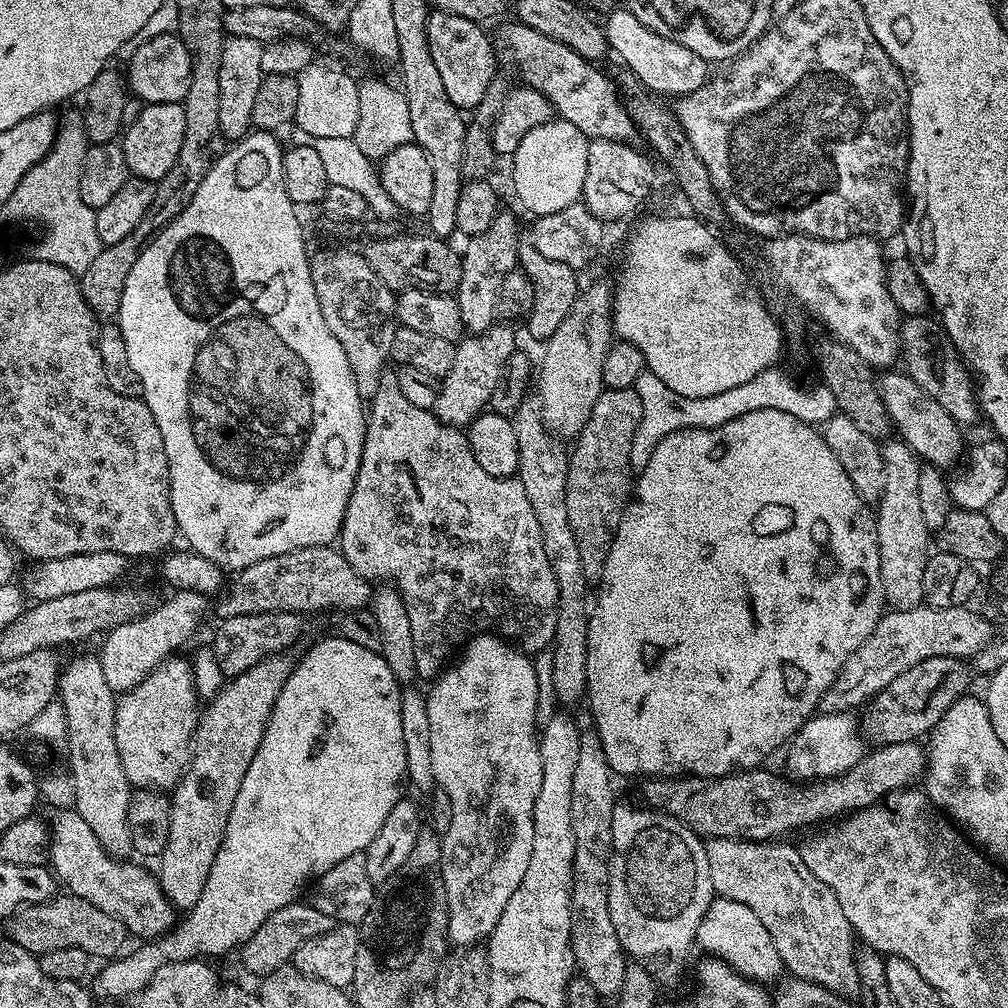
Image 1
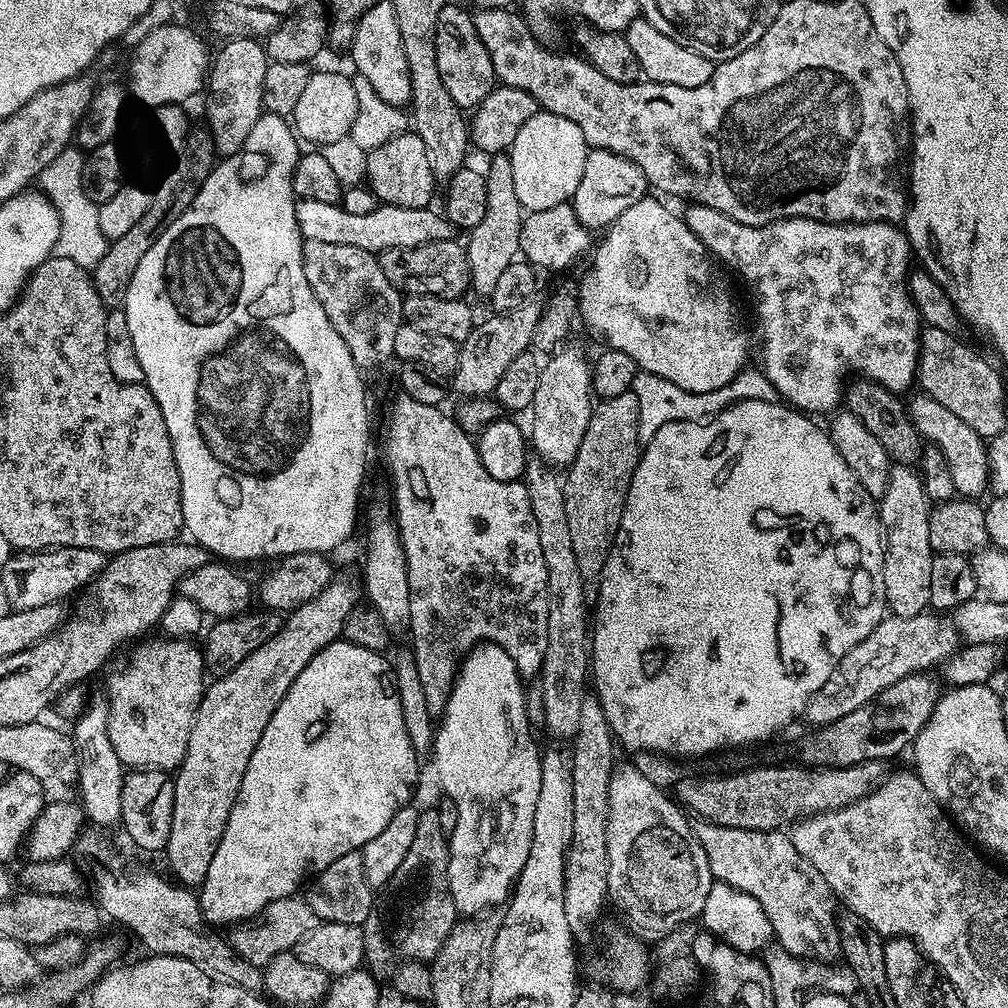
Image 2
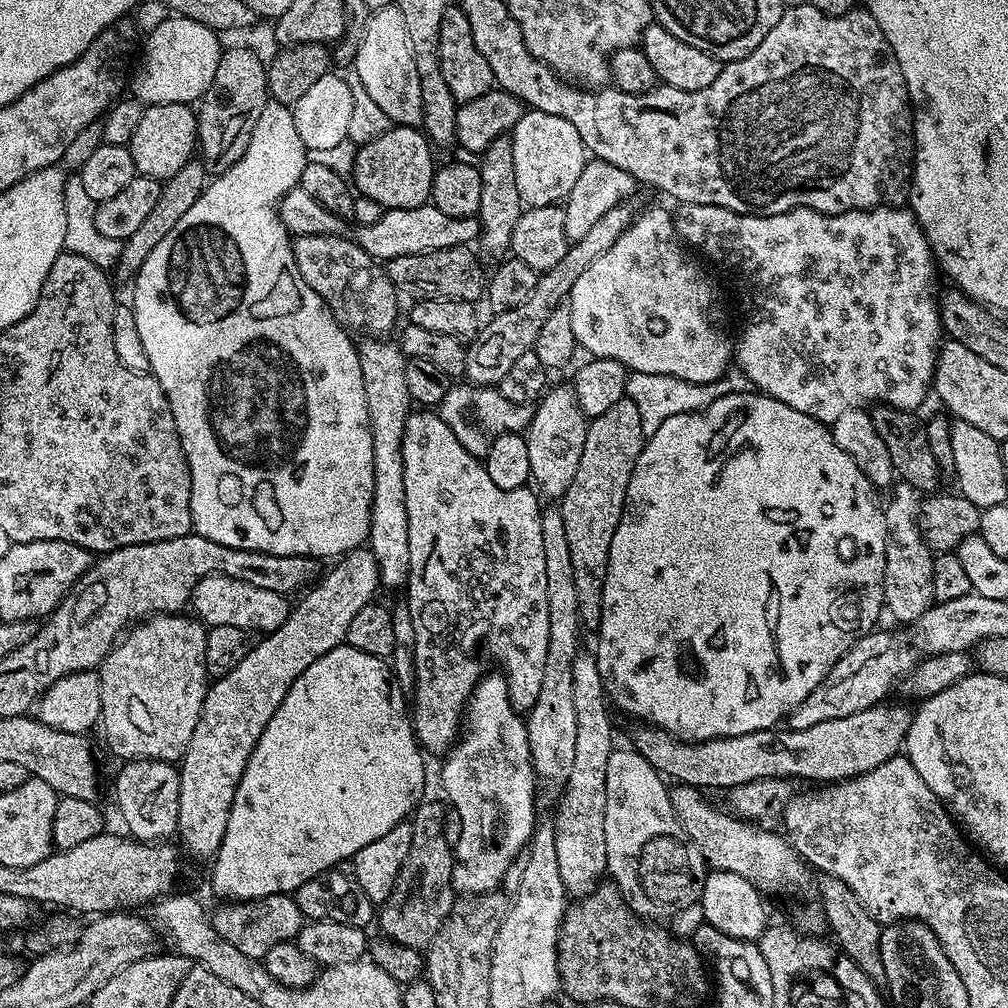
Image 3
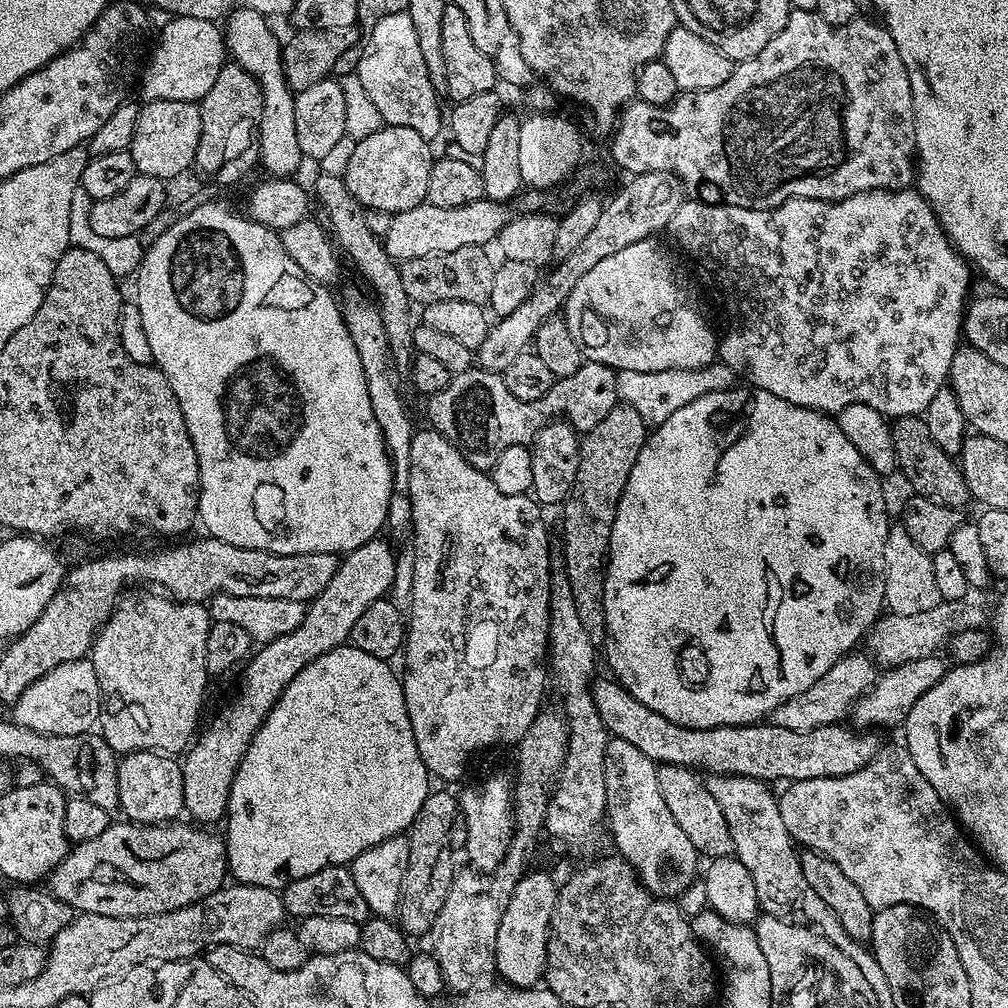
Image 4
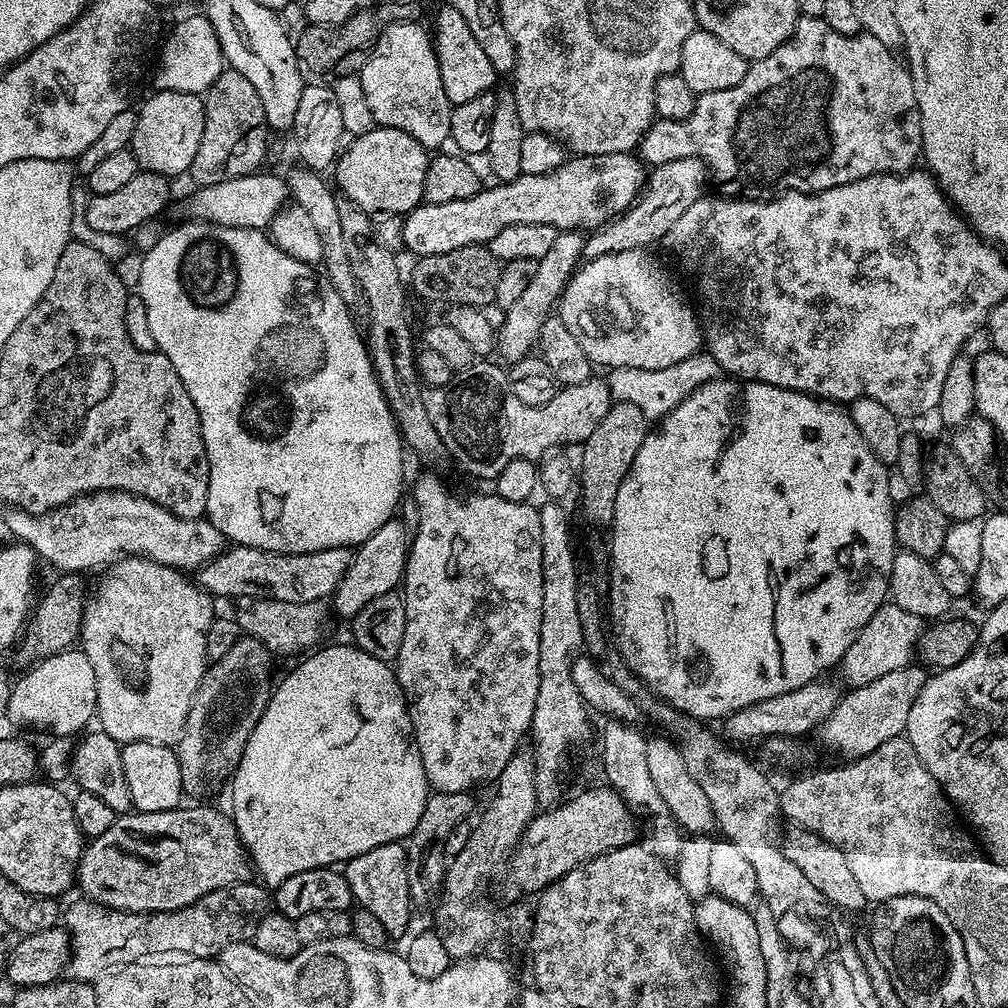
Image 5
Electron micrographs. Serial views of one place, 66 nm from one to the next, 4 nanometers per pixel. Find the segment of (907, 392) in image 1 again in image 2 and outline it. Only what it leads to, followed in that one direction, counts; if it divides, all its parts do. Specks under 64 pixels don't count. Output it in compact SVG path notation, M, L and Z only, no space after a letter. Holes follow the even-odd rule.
M917 394L906 404L908 419L918 430L921 441L938 446L942 450L942 458L946 458L946 466L950 470L950 478L954 478L957 493L964 498L980 498L988 488L988 450L985 441L958 414L946 410L942 402L934 402L934 398Z

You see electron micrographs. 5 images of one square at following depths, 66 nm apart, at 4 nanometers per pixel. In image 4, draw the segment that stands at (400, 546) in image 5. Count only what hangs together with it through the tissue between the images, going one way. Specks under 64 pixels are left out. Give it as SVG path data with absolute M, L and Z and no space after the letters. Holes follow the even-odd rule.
M377 538L358 546L341 559L334 578L320 596L305 607L302 622L290 634L274 638L269 644L257 647L243 665L244 677L236 688L236 696L221 712L203 725L198 739L183 753L184 812L201 826L216 826L225 819L234 774L262 722L278 702L278 698L294 682L294 678L314 658L341 647L351 637L354 622L362 618L370 602L378 602L389 595L396 580L396 556L384 538Z

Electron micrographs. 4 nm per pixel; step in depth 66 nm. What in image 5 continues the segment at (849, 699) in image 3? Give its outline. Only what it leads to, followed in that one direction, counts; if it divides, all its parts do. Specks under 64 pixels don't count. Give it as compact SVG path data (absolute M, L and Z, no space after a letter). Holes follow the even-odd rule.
M823 679L813 680L806 686L798 686L798 690L790 690L786 694L778 694L778 698L766 698L766 702L754 702L754 706L746 706L737 712L731 712L723 721L723 735L732 740L757 740L763 742L769 736L791 736L801 738L807 732L813 733L829 715L831 715L841 693L836 692L832 684L824 684Z

